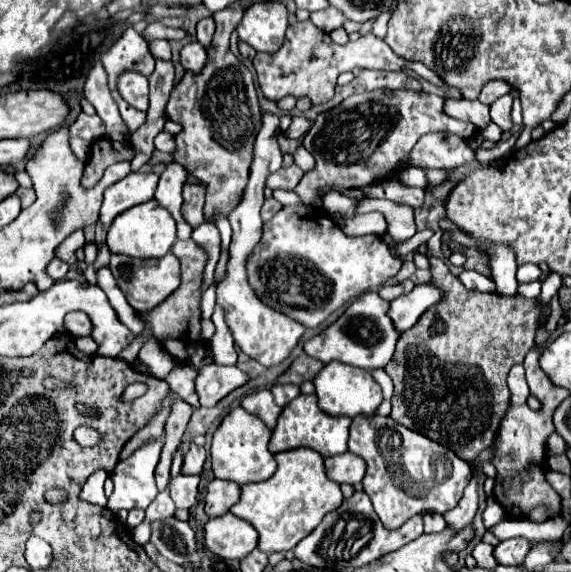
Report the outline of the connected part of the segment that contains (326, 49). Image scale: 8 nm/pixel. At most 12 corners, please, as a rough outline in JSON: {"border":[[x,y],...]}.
{"border":[[313,21],[287,29],[253,67],[269,101],[335,95],[359,69],[409,69],[445,87],[423,63],[395,55],[373,33],[337,45]]}

